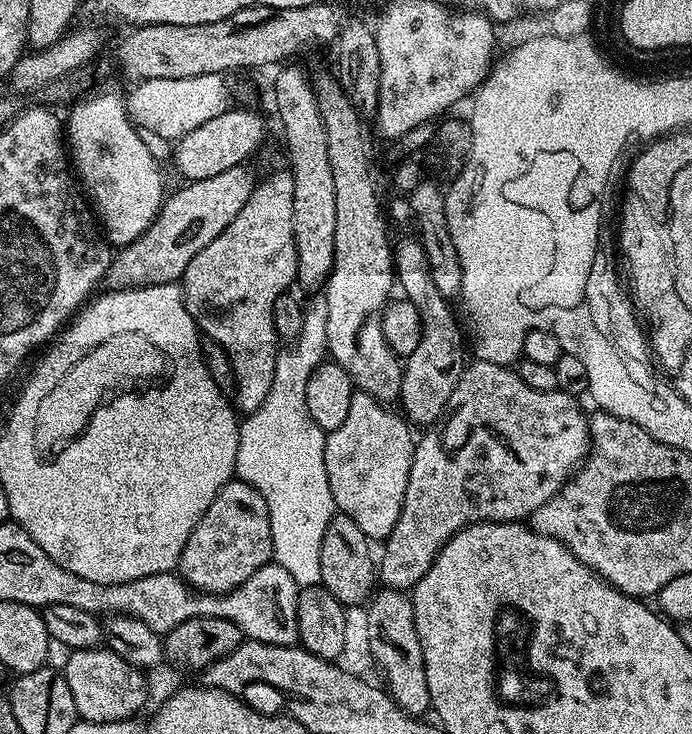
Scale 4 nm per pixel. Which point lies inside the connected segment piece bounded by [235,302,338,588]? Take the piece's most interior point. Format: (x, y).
(280, 449)

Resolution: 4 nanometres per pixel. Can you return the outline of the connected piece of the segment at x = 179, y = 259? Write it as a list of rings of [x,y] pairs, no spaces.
[[[247,163],[234,166],[230,170],[222,170],[222,174],[214,174],[214,178],[202,178],[185,183],[172,197],[165,199],[160,205],[160,213],[153,218],[149,228],[141,234],[136,241],[121,247],[112,257],[112,264],[108,267],[106,284],[109,289],[118,288],[144,288],[148,284],[174,284],[184,279],[186,266],[190,266],[190,258],[198,254],[198,250],[206,250],[230,222],[246,206],[252,191],[256,189],[258,176],[248,169]]]

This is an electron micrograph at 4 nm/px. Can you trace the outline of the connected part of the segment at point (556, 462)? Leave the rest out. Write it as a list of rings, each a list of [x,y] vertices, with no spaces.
[[[476,360],[465,367],[460,376],[458,386],[454,386],[454,394],[450,394],[450,402],[444,407],[444,415],[427,429],[424,437],[416,440],[416,449],[414,458],[410,466],[410,482],[406,482],[406,494],[402,502],[402,514],[398,514],[398,522],[394,522],[394,530],[389,534],[387,540],[383,541],[382,548],[384,553],[378,556],[378,580],[385,588],[399,588],[401,590],[411,590],[430,570],[434,558],[442,550],[442,546],[454,534],[458,534],[464,528],[471,524],[487,524],[489,522],[524,522],[531,517],[538,506],[550,502],[550,498],[560,495],[565,484],[572,479],[574,473],[584,463],[590,451],[590,437],[588,434],[589,417],[584,416],[580,409],[581,401],[574,396],[568,396],[565,392],[559,390],[554,392],[543,392],[534,390],[534,386],[526,386],[522,382],[519,371],[511,367],[486,362],[485,360]]]

